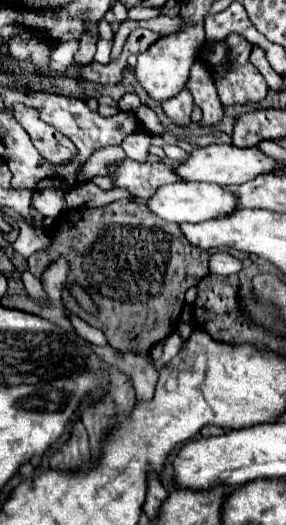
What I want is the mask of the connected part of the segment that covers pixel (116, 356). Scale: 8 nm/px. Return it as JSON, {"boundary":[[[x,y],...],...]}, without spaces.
{"boundary":[[[92,345],[94,353],[102,357],[104,363],[120,367],[122,371],[126,371],[130,375],[130,379],[134,381],[134,389],[136,389],[136,397],[138,399],[152,399],[150,395],[154,395],[154,387],[158,381],[158,371],[154,369],[154,365],[150,365],[150,351],[146,355],[138,355],[136,351],[118,351],[112,349],[110,345],[106,347],[98,347]]]}

